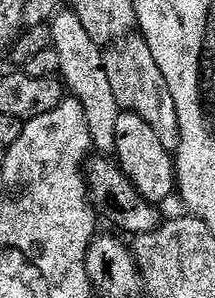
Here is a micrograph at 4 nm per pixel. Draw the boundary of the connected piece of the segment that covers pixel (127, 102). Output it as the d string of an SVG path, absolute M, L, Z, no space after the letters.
M129 34L107 45L103 54L106 79L121 111L138 114L144 122L149 123L162 146L170 152L175 151L178 122L174 98L170 98L170 86L166 86L166 78L162 78L162 70L158 70L158 62L154 62L154 54L150 54L150 46L146 46L143 36Z

